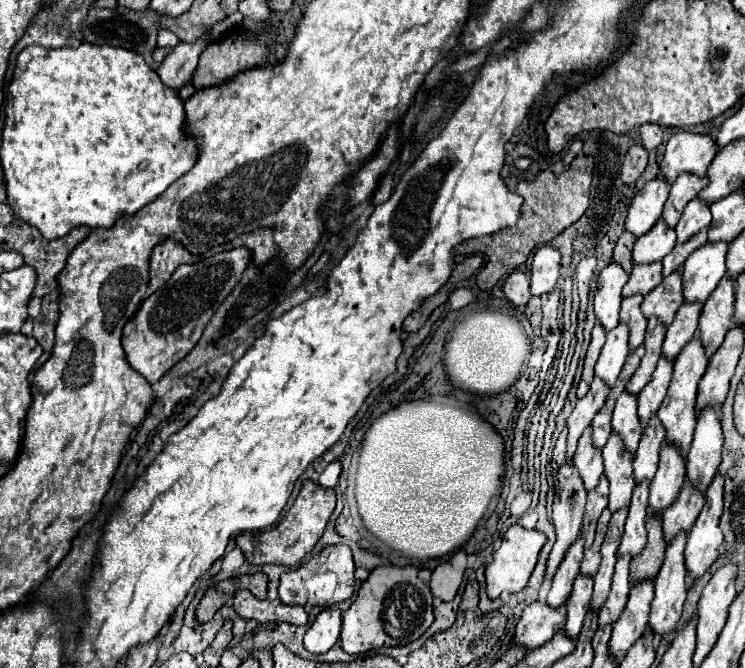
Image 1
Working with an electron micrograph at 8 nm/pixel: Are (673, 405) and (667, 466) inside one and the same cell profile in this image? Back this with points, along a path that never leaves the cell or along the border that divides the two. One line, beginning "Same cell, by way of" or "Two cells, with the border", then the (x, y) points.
Two cells, with the border (665, 442), (677, 445), (680, 448), (680, 451), (682, 452), (682, 456), (686, 458)

